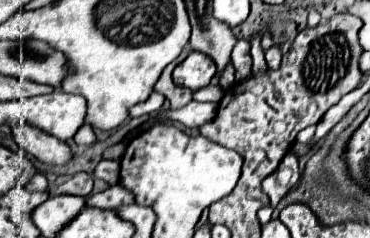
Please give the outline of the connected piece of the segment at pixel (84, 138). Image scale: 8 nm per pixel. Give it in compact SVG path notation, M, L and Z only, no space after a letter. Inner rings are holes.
M84 124L73 139L79 145L91 145L96 141L96 135L89 124Z

